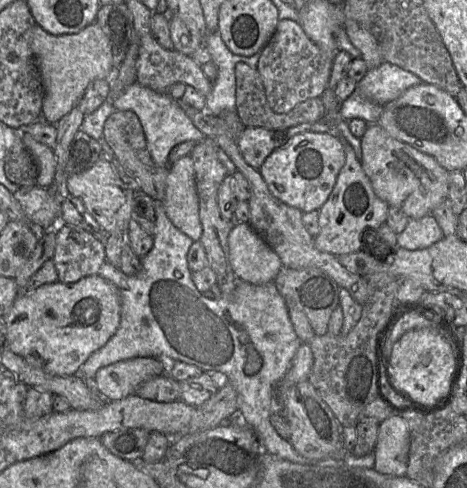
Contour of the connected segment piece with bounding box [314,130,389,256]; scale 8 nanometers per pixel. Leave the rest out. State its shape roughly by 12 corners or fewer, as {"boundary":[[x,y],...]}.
{"boundary":[[353,148],[319,210],[318,250],[363,249],[386,223],[389,205],[373,191]]}

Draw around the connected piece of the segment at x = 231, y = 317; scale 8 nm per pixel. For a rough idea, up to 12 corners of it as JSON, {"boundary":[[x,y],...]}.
{"boundary":[[154,201],[140,271],[105,261],[120,324],[74,376],[133,358],[221,372],[263,452],[302,342],[274,282],[206,298]]}

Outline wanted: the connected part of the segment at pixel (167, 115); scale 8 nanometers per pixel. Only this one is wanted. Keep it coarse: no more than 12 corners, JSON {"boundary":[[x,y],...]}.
{"boundary":[[136,81],[115,111],[137,115],[153,161],[205,135],[168,94]]}

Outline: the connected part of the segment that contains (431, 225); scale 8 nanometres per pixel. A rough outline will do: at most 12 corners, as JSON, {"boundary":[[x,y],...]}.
{"boundary":[[432,215],[409,219],[397,246],[422,250],[444,237]]}

